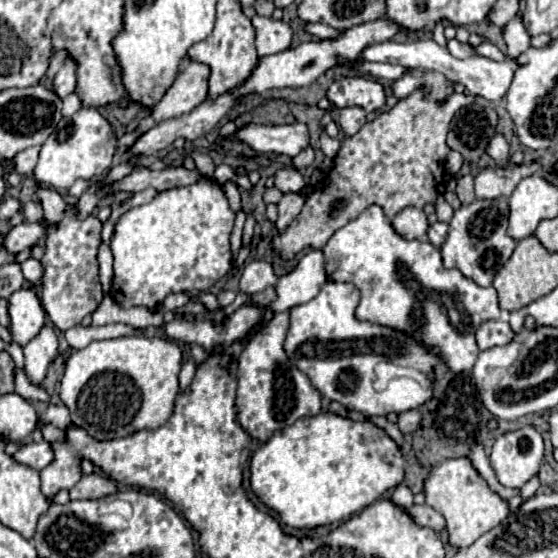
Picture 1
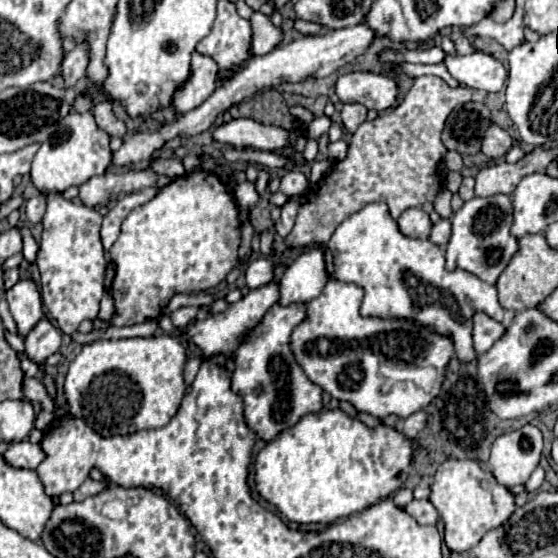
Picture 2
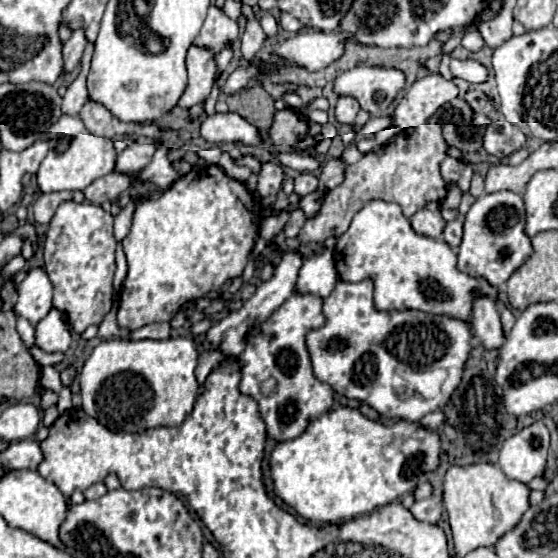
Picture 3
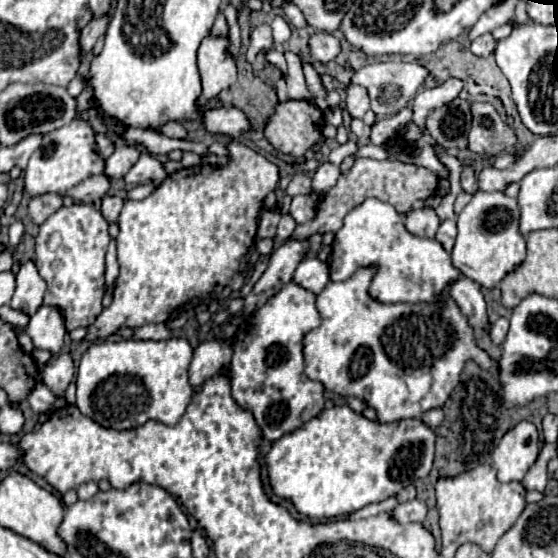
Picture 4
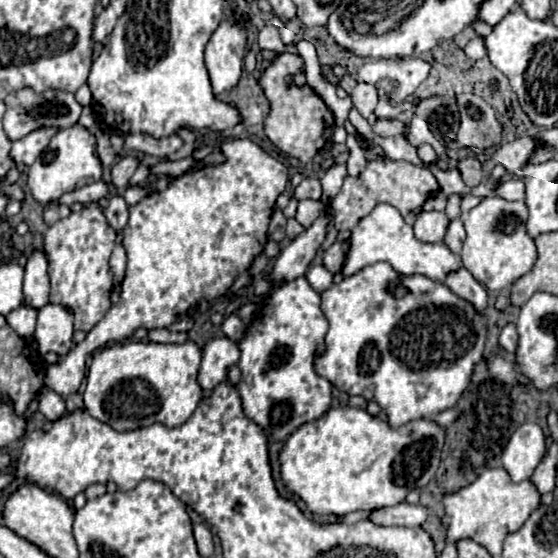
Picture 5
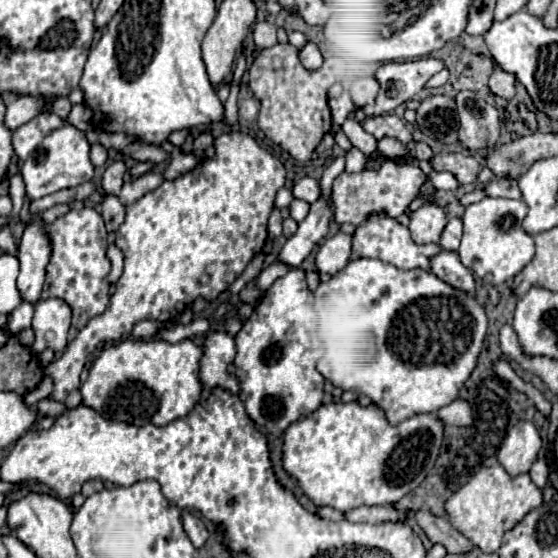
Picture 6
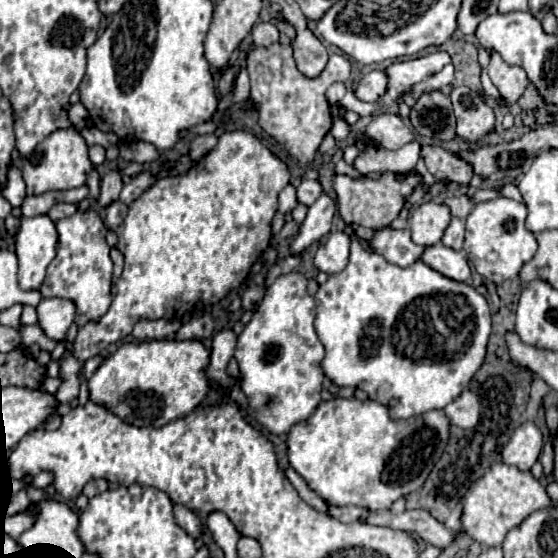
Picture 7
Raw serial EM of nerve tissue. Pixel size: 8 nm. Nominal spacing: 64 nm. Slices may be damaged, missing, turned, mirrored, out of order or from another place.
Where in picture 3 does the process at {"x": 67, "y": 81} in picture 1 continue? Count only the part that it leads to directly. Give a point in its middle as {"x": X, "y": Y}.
{"x": 74, "y": 48}

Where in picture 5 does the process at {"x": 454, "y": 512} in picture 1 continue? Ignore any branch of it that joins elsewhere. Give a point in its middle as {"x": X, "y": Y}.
{"x": 486, "y": 512}

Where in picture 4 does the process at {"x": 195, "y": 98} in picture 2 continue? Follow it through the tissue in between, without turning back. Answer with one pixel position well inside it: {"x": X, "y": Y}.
{"x": 216, "y": 63}

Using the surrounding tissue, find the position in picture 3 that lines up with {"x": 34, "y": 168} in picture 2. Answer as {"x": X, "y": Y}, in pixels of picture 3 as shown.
{"x": 43, "y": 168}

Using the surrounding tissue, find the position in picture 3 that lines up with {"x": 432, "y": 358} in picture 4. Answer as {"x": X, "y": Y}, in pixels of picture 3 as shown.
{"x": 441, "y": 358}

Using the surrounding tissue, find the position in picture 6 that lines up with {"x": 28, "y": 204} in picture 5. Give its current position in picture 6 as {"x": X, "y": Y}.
{"x": 22, "y": 202}

